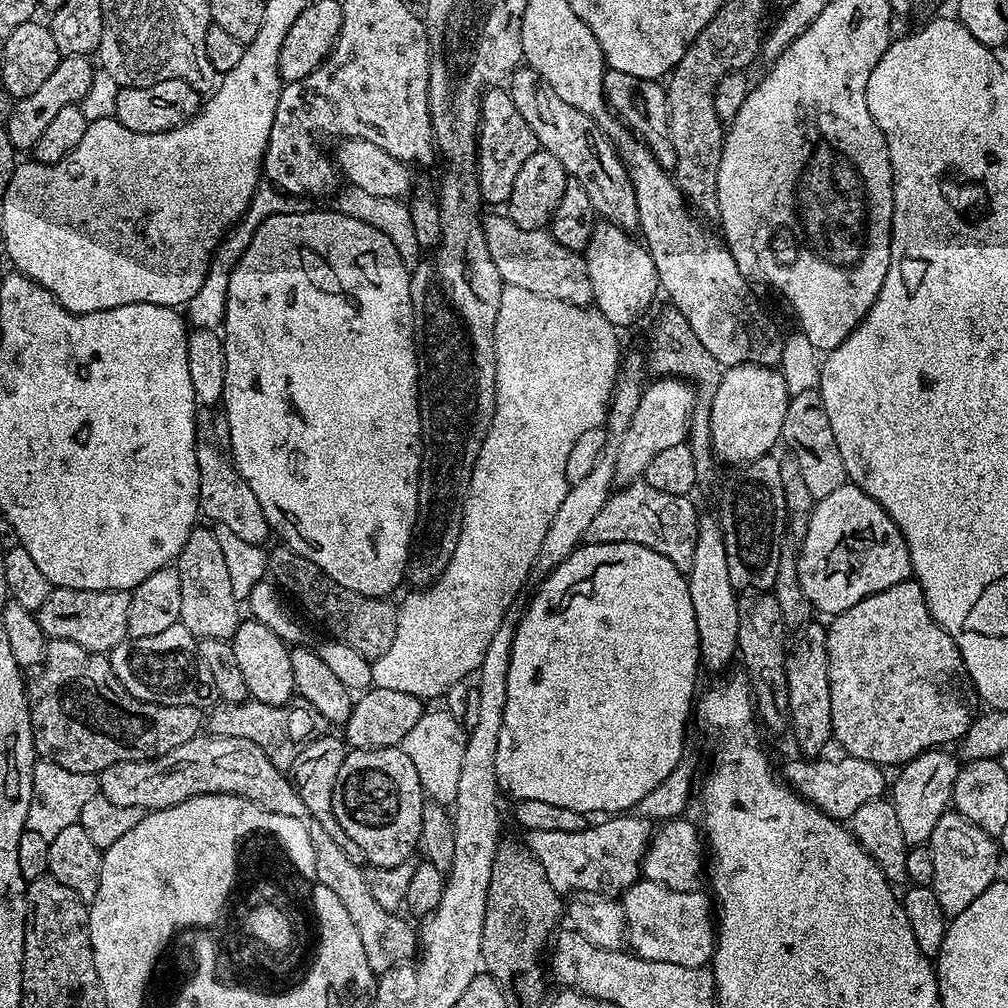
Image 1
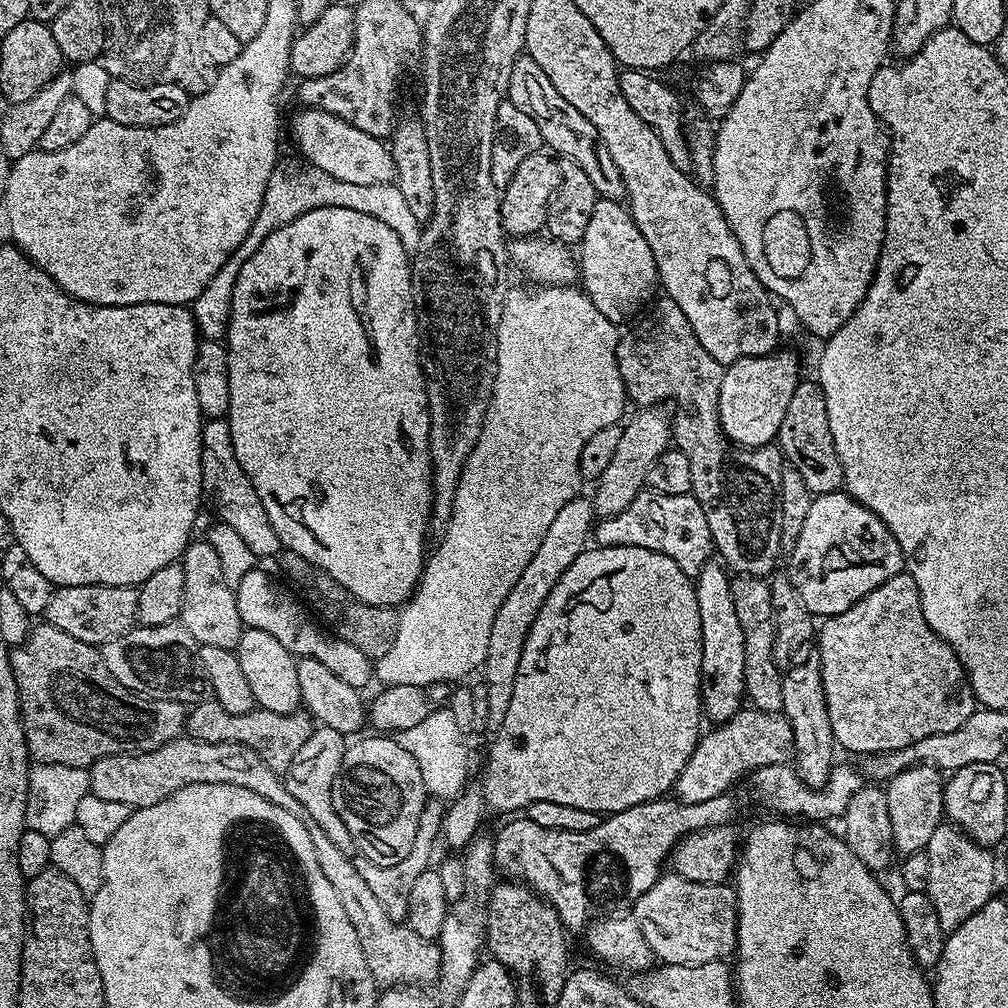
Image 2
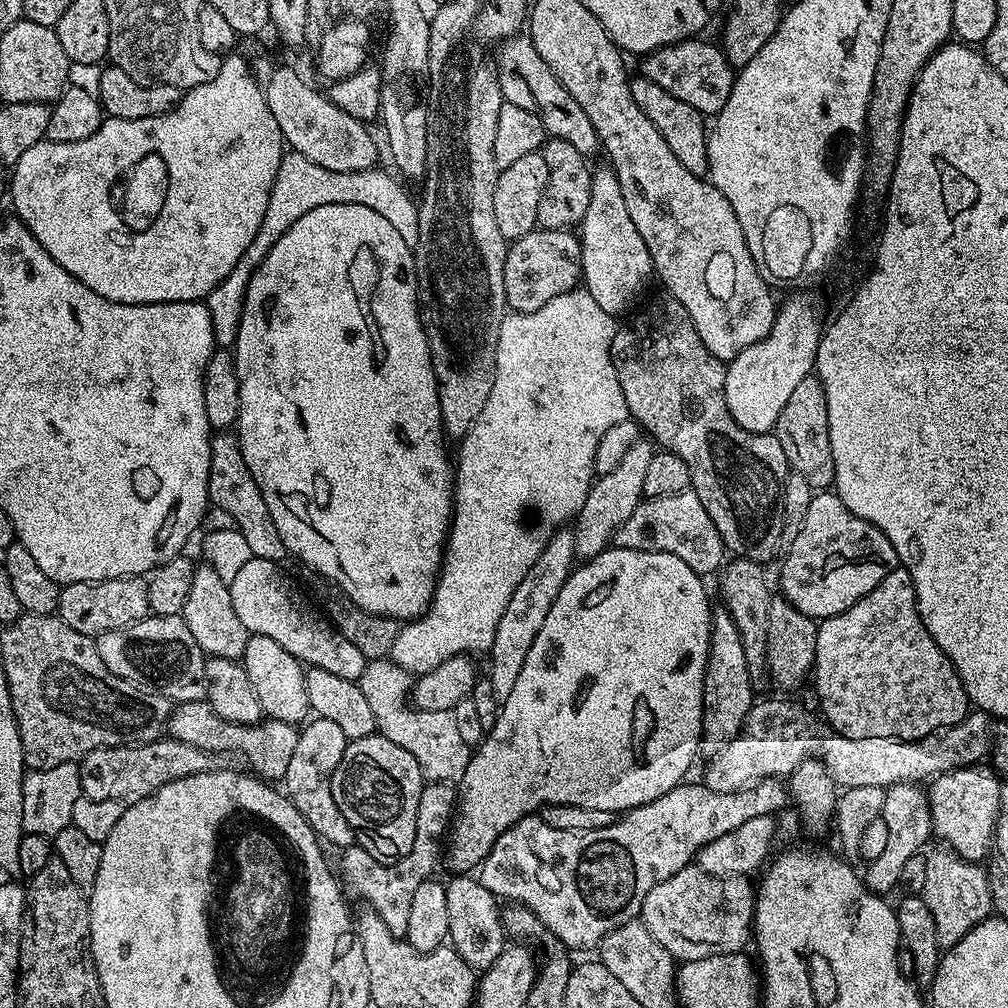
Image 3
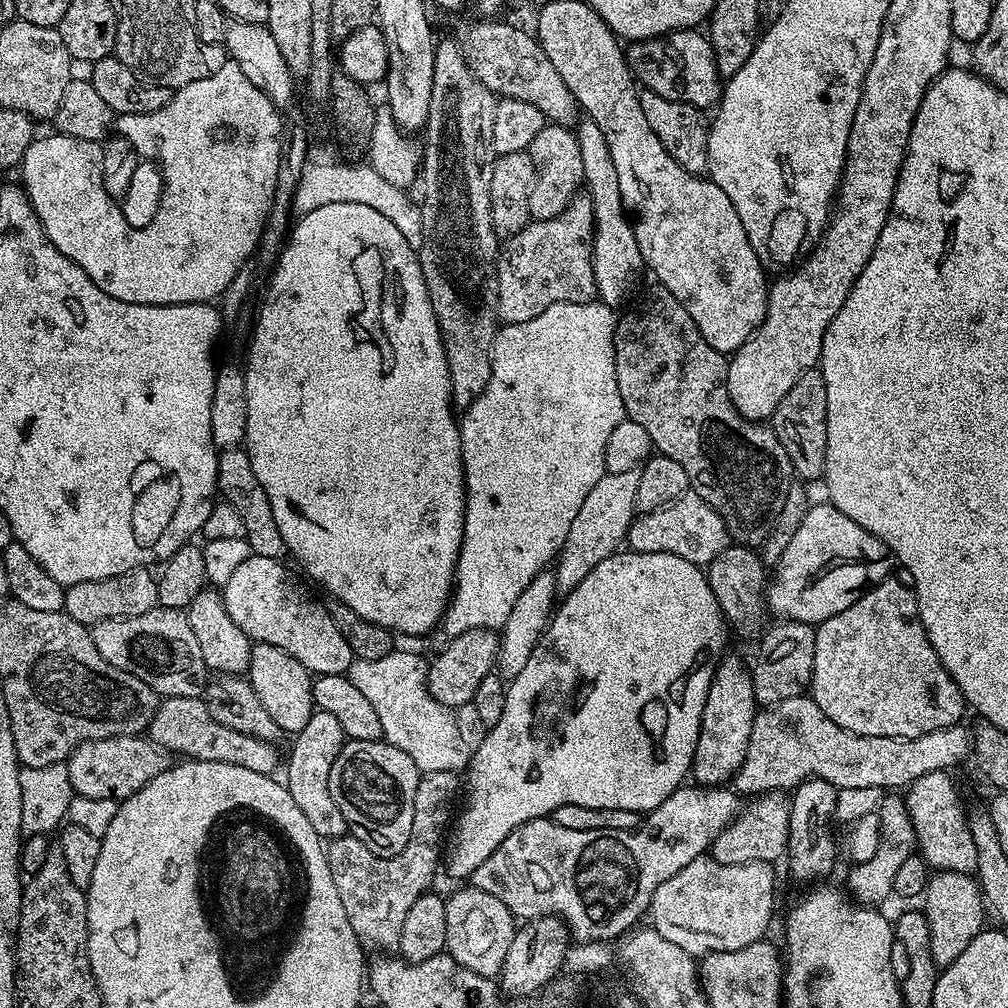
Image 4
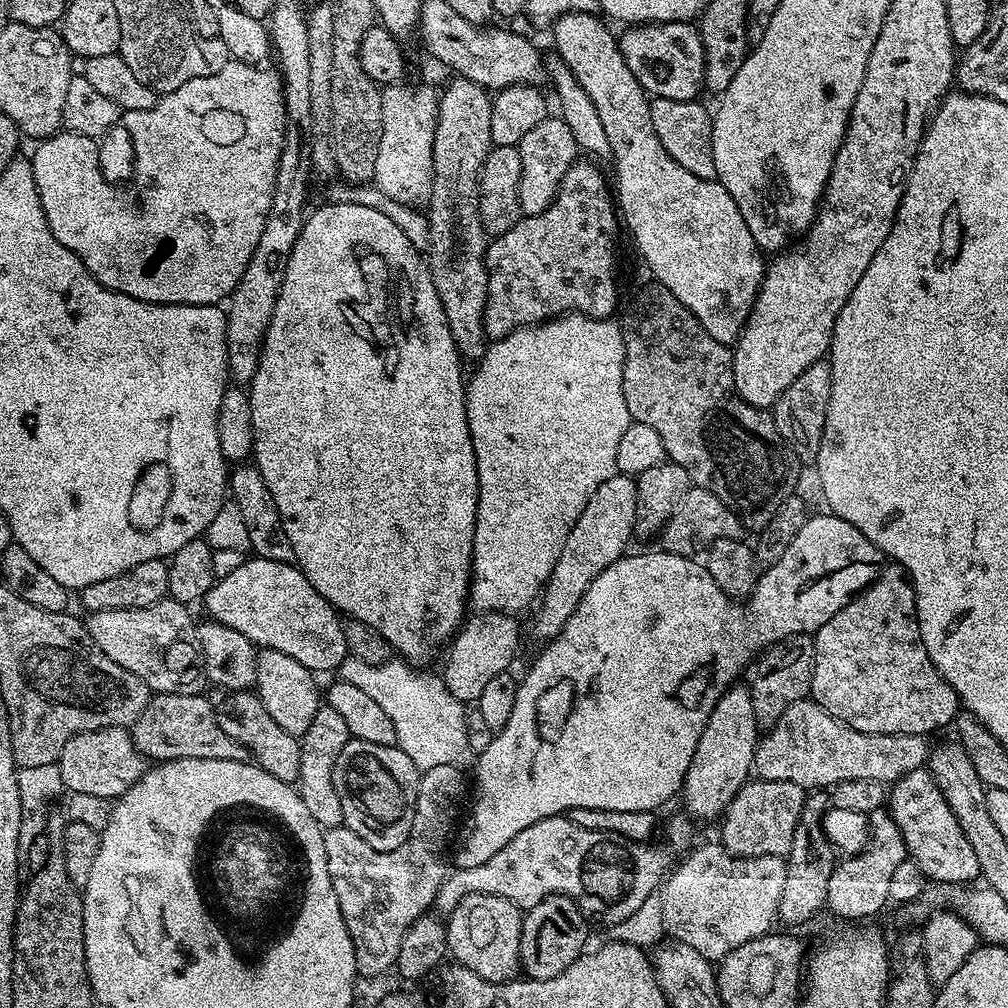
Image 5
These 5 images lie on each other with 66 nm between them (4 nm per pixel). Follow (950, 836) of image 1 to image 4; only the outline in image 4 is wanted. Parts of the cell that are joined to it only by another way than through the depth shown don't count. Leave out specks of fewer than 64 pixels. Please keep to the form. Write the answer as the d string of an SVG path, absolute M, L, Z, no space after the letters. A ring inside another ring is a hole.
M957 872L929 875L928 891L924 893L922 903L922 911L929 922L930 954L938 969L954 962L954 958L958 958L958 954L962 954L962 950L966 950L966 946L970 946L970 942L985 931L986 901L975 875Z

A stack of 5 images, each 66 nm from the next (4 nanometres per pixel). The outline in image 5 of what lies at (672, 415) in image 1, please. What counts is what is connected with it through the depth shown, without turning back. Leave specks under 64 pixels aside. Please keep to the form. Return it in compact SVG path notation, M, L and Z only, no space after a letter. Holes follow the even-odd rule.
M617 474L611 476L594 494L590 494L590 502L586 502L586 510L578 514L578 522L574 522L574 530L566 534L566 542L562 546L562 554L558 554L558 562L554 562L554 570L550 574L544 591L539 597L540 609L536 612L536 622L532 632L547 642L560 633L566 618L574 614L578 602L586 594L590 582L606 570L621 556L629 551L628 543L634 540L636 531L636 482L633 477Z

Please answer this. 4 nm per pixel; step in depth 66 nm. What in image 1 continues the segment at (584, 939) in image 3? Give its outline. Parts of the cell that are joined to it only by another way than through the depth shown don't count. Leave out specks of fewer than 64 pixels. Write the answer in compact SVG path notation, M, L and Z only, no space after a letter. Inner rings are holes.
M840 754L837 760L799 759L785 762L783 779L803 800L809 800L815 808L822 810L830 818L841 822L851 821L854 810L858 810L858 806L864 806L866 802L874 802L885 795L885 769L874 762L866 762L862 758L854 758L847 754ZM616 814L601 820L604 820L601 824L593 828L586 826L577 832L538 830L527 833L527 846L534 858L542 862L546 878L556 892L598 892L616 898L641 879L653 825L635 814Z

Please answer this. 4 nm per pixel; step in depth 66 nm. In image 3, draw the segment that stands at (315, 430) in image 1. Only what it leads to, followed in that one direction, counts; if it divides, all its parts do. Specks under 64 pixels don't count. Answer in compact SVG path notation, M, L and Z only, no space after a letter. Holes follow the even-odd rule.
M331 204L330 206L318 206L310 210L310 214L302 214L294 226L287 228L283 234L274 242L274 246L262 258L262 262L254 270L250 278L250 286L246 286L244 295L244 305L242 306L242 318L238 326L238 338L234 349L234 359L236 362L236 377L240 383L240 409L238 418L234 425L234 431L240 437L240 449L242 458L246 458L246 466L250 466L250 474L254 482L258 482L258 490L262 490L262 498L266 498L266 506L270 510L270 518L274 518L274 526L278 526L278 534L282 534L282 542L286 542L289 553L293 557L297 556L308 568L313 568L313 573L319 574L326 580L332 581L339 586L347 596L362 610L370 614L388 616L392 620L407 622L417 619L418 614L427 612L432 605L432 595L436 589L436 580L440 576L440 566L444 563L444 549L448 543L448 530L452 522L454 511L454 464L450 459L450 452L444 449L446 433L442 422L442 410L440 409L440 399L438 398L438 386L436 385L436 375L432 369L432 359L430 358L430 346L424 333L424 323L420 320L420 301L416 295L416 257L414 249L406 246L402 234L378 214L378 210L370 210L370 206L354 206L353 204Z

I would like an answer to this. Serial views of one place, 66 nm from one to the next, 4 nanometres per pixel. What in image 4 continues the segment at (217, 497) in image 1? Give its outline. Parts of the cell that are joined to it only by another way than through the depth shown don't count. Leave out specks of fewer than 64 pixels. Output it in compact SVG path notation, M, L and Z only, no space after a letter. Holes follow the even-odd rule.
M243 447L225 448L217 455L218 474L216 475L216 487L219 495L227 503L238 510L242 517L244 527L244 539L252 548L252 556L262 558L274 558L283 561L288 556L286 541L282 539L282 533L278 531L278 522L274 522L274 510L270 510L270 498L266 498L266 490L258 486L258 477L254 474L254 466L250 466L250 458Z

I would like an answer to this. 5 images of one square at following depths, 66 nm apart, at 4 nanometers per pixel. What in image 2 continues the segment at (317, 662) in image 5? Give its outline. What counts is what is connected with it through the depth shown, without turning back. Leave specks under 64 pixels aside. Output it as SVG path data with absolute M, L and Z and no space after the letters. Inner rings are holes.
M252 568L250 574L246 574L246 578L242 578L242 582L234 588L238 614L245 628L266 630L266 634L274 634L274 638L278 638L278 642L282 642L282 646L286 646L293 656L318 658L318 662L322 662L322 666L326 666L326 670L334 673L340 681L361 690L367 689L367 684L374 680L373 661L368 660L362 650L350 646L350 642L339 640L331 631L321 627L313 613L279 579L276 581L262 568Z

